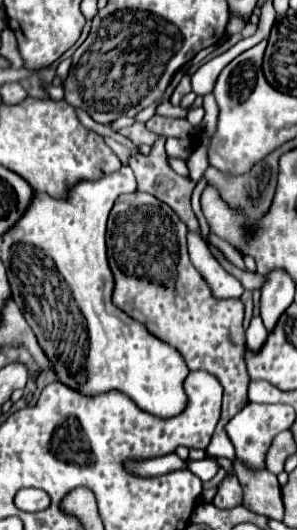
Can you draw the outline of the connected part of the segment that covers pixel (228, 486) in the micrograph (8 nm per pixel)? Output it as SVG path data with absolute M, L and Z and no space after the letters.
M235 472L226 475L221 484L217 486L217 494L213 498L213 506L221 508L221 510L229 510L235 508L243 502L243 488L239 484Z

